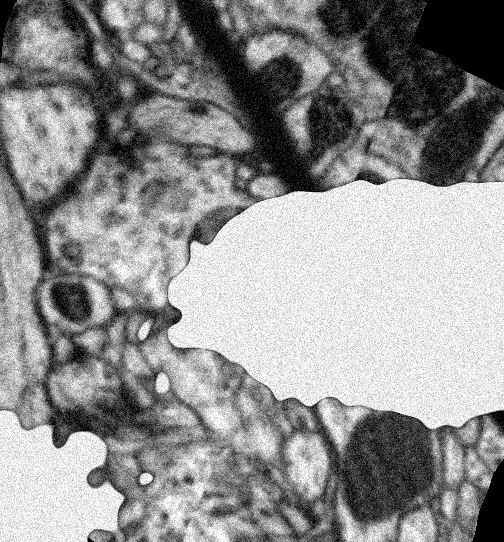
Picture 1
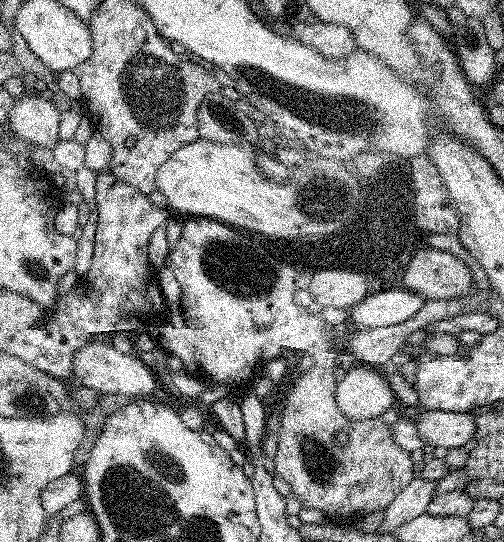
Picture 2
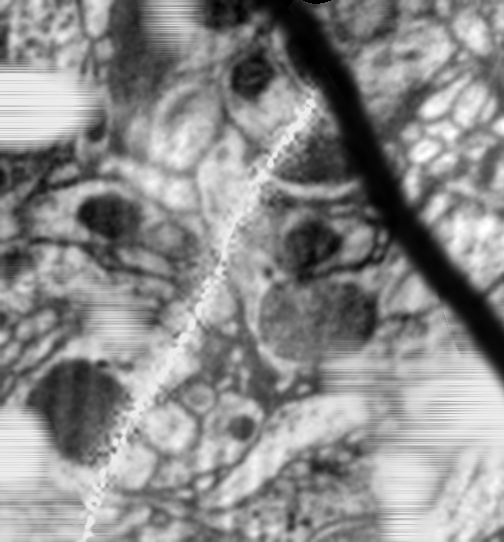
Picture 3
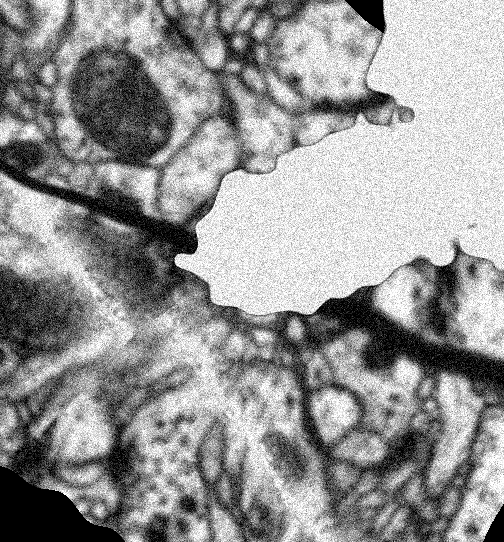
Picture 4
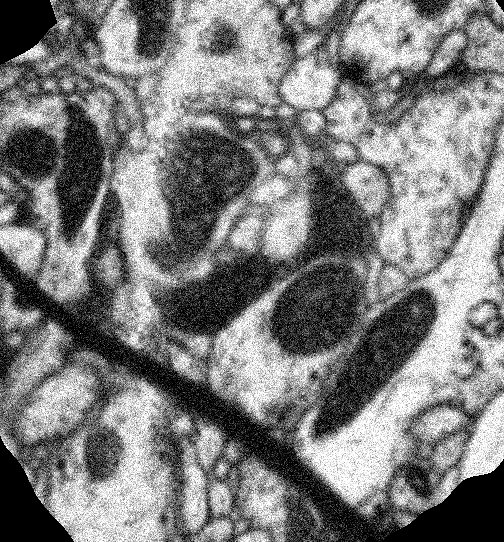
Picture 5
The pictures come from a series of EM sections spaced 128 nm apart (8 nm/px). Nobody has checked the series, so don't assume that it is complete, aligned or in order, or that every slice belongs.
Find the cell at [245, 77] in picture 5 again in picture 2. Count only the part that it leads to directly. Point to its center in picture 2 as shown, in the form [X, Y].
[360, 479]

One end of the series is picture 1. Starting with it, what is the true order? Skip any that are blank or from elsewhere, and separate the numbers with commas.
1, 3, 4, 2, 5

